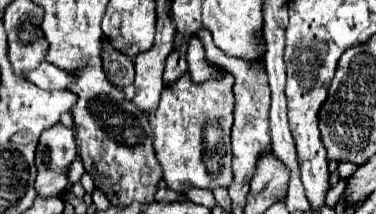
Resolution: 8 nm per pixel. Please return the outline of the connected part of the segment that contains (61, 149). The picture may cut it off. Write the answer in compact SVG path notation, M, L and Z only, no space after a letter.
M61 122L41 134L35 156L35 190L41 198L59 198L67 190L67 170L75 160L75 154L77 150L73 142L73 130L65 128Z

